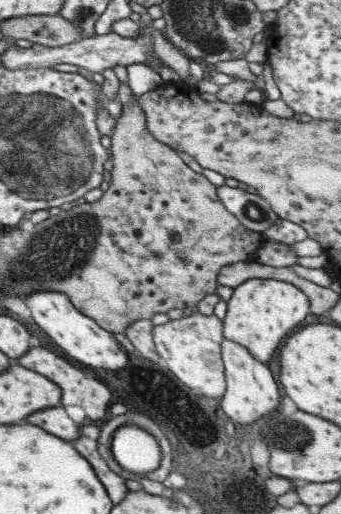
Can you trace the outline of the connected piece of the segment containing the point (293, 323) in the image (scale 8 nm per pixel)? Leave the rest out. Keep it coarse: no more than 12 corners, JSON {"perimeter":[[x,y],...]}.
{"perimeter":[[248,279],[226,300],[222,336],[267,366],[309,313],[307,296]]}

